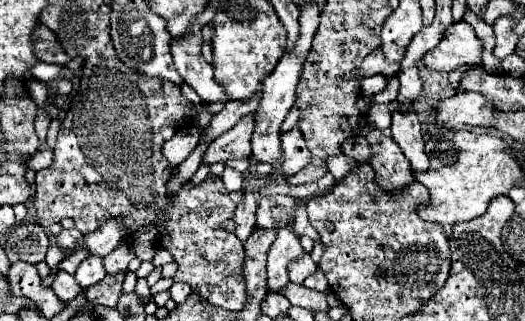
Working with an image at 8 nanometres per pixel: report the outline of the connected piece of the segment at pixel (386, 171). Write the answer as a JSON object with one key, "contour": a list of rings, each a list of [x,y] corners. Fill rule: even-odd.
{"contour":[[[375,128],[367,134],[367,142],[371,146],[369,164],[375,168],[377,184],[383,190],[397,192],[415,180],[409,160],[405,160],[405,154],[393,138],[383,136],[383,132]]]}

